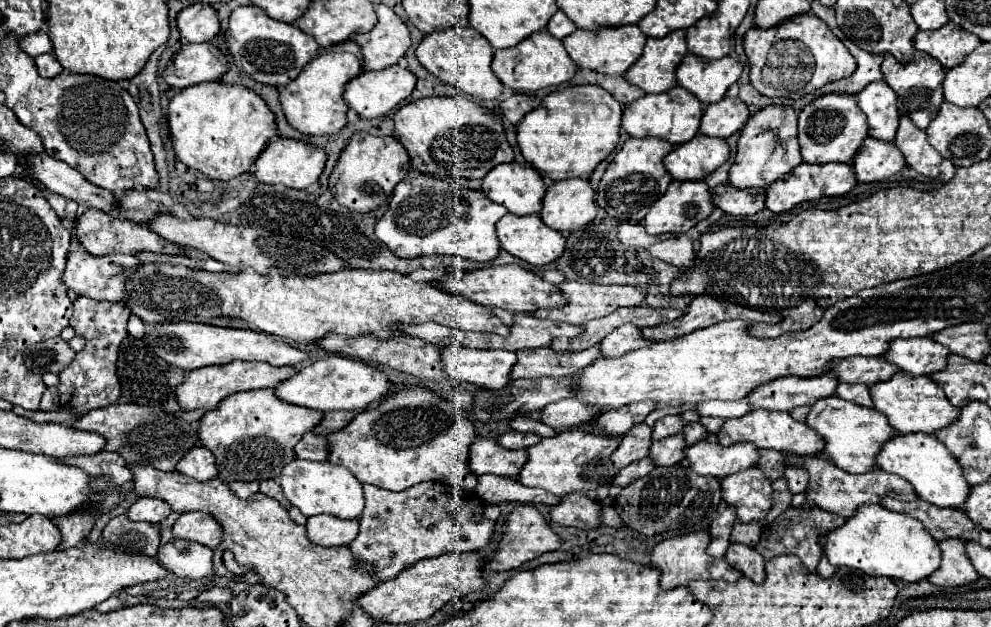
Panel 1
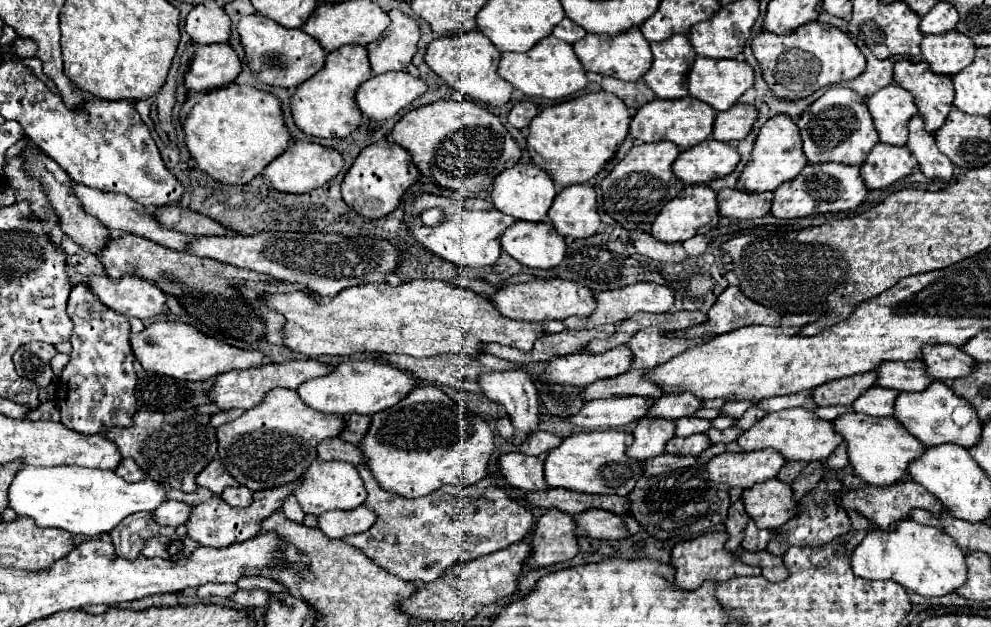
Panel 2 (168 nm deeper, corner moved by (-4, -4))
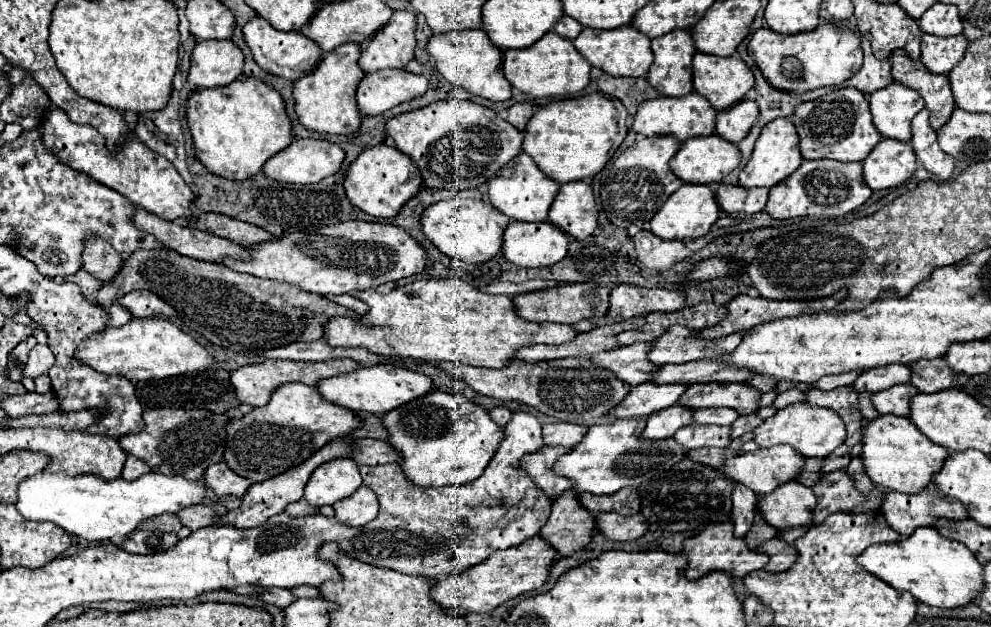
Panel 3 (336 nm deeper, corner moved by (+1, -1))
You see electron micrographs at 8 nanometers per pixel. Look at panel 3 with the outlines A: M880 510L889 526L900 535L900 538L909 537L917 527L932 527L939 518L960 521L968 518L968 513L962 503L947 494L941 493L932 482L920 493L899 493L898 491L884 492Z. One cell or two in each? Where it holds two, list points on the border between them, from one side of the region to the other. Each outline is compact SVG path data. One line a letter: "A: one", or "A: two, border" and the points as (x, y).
A: one

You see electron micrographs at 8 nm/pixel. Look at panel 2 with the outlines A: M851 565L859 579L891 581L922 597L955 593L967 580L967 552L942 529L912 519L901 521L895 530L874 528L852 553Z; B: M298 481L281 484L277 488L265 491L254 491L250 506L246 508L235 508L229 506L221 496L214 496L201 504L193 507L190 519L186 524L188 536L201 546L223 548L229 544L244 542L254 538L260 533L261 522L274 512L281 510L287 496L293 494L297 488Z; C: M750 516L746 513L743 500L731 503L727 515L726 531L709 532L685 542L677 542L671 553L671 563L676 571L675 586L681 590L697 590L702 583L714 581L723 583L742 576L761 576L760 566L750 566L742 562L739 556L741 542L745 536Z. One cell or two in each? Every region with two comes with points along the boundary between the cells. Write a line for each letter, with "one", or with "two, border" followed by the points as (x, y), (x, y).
A: one
B: one
C: two, border (726, 530), (728, 536), (724, 547), (730, 551), (738, 552)

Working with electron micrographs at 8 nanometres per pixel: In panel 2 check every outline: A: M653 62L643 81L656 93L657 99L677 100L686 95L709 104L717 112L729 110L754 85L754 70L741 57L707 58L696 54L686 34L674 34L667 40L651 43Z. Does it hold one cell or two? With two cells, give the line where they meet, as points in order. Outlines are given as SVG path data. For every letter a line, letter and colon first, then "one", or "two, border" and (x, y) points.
A: two, border (697, 55), (687, 73), (689, 94)

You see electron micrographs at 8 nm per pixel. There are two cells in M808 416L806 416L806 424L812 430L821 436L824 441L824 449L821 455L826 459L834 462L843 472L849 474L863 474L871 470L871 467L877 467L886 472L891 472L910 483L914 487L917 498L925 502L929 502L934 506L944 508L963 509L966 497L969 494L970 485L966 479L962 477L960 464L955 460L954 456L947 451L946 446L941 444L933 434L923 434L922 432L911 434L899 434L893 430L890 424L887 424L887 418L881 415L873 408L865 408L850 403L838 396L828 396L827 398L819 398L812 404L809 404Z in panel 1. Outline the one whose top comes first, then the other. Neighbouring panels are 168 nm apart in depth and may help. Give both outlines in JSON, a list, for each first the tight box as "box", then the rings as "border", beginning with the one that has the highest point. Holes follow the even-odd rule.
[{"box":[805,395,897,474],"border":[[[835,395],[819,398],[809,406],[810,412],[805,423],[824,441],[824,449],[820,454],[849,474],[863,474],[875,467],[875,456],[879,449],[891,436],[897,435],[887,424],[886,416],[874,411],[872,407],[857,406]]]},{"box":[875,432,970,509],"border":[[[922,432],[891,436],[875,456],[875,467],[891,472],[914,487],[917,498],[934,506],[963,509],[970,485],[962,477],[960,464],[933,434]]]}]

